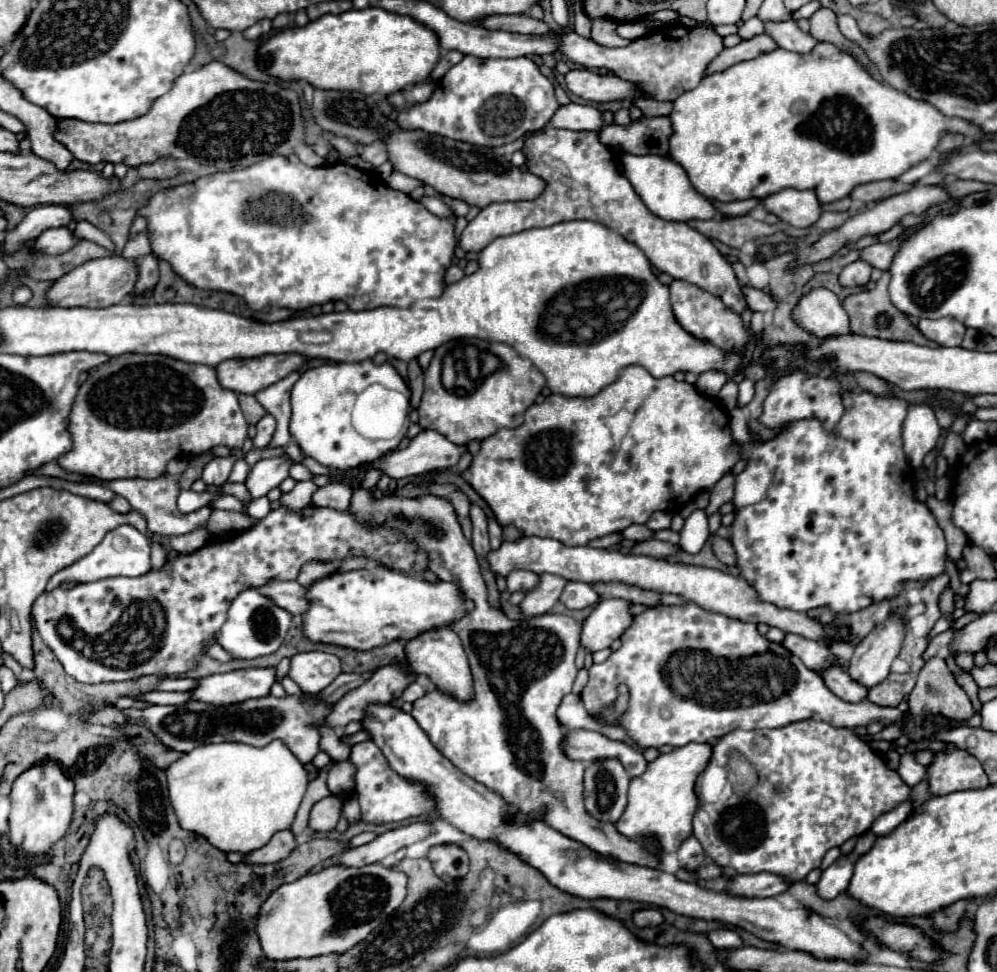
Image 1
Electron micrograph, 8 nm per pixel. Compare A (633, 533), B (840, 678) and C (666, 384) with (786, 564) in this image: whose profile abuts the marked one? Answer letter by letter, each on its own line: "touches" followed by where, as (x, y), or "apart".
A: apart
B: apart
C: touches (731, 436)

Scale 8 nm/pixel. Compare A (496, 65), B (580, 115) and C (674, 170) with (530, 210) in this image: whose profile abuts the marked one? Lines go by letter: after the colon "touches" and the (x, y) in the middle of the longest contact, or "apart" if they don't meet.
A: touches (538, 131)
B: touches (572, 129)
C: touches (643, 201)

